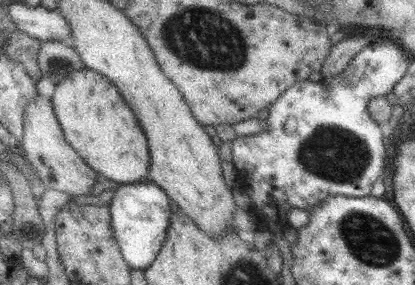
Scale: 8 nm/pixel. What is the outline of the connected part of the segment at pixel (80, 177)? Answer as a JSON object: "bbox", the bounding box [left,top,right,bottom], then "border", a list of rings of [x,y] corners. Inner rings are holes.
{"bbox":[24,94,102,196],"border":[[[38,94],[24,111],[24,152],[38,171],[46,189],[62,191],[68,196],[94,195],[102,187],[97,173],[90,168],[72,146],[66,142],[62,127],[56,118],[50,97]]]}

